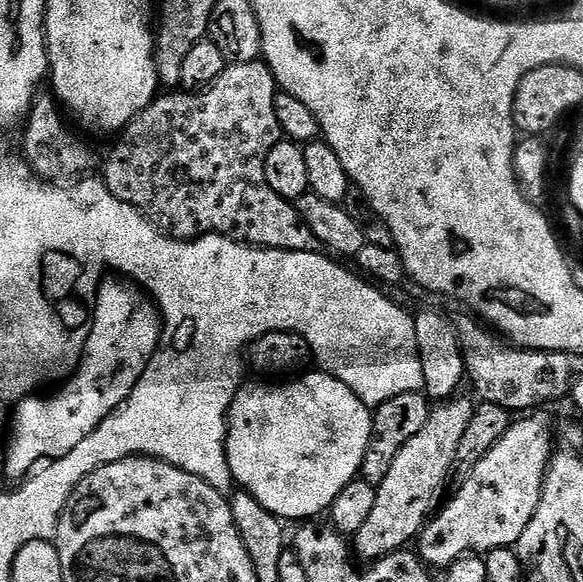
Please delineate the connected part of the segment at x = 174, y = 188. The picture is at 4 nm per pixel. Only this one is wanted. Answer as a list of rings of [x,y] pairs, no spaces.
[[[258,59],[253,62],[228,64],[221,78],[217,78],[217,82],[213,82],[209,88],[199,91],[179,90],[174,94],[163,94],[167,96],[160,95],[136,120],[132,120],[123,129],[116,139],[120,140],[112,146],[111,153],[107,156],[107,165],[104,166],[103,172],[101,168],[101,179],[107,184],[113,198],[121,198],[121,202],[139,209],[160,232],[164,232],[174,240],[194,240],[197,236],[227,236],[230,240],[237,240],[240,244],[250,244],[257,248],[276,248],[286,252],[319,252],[321,245],[317,234],[313,234],[313,230],[305,226],[294,203],[281,198],[281,194],[277,194],[274,190],[269,190],[269,182],[265,182],[265,158],[269,158],[269,150],[273,150],[273,146],[277,146],[277,142],[284,139],[281,126],[277,122],[276,91],[275,75],[271,73],[271,67],[262,59]]]

